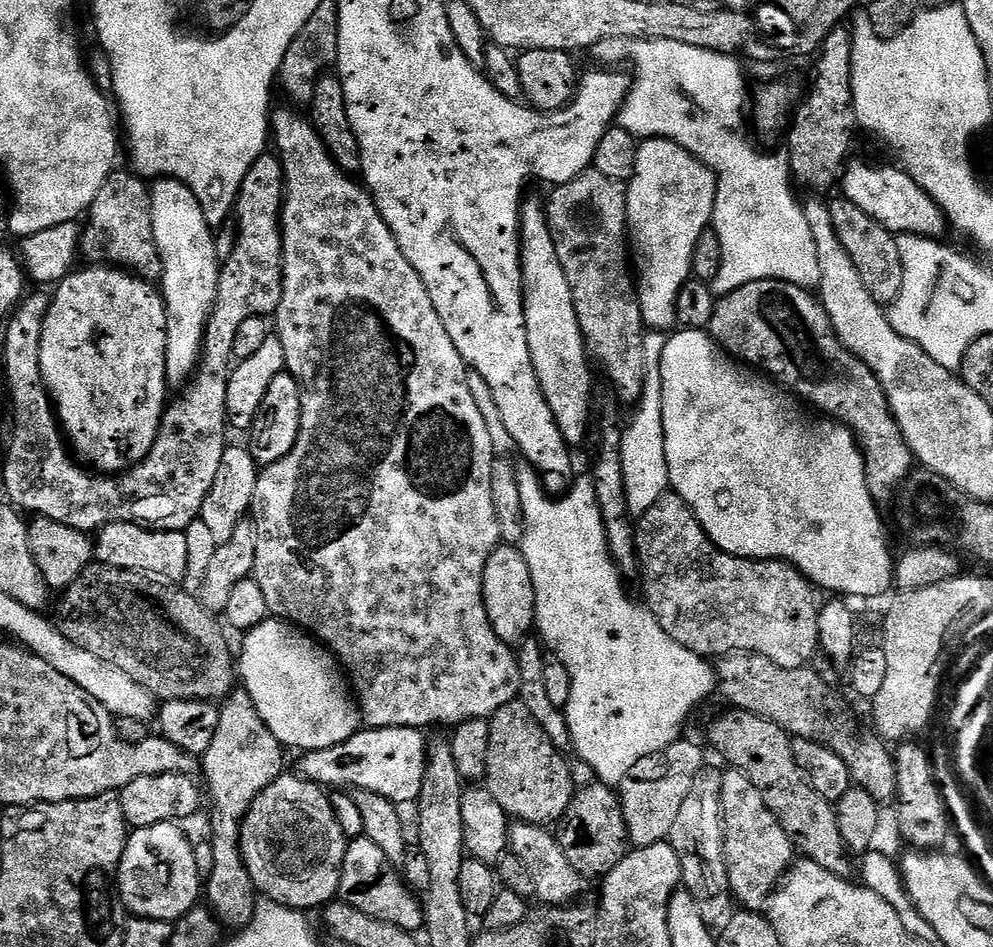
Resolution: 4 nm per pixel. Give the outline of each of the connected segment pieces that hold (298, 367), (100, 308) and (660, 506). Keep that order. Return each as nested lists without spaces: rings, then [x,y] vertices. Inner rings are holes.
[[[277,107],[270,117],[270,132],[274,137],[274,148],[276,144],[277,149],[275,148],[275,151],[279,155],[280,163],[284,166],[286,177],[284,210],[282,213],[282,231],[285,241],[285,284],[284,294],[274,313],[274,332],[275,335],[280,337],[285,347],[287,371],[300,382],[304,398],[304,413],[302,414],[300,437],[294,446],[294,450],[290,450],[290,454],[286,454],[286,458],[267,465],[261,471],[260,481],[256,487],[258,512],[260,508],[260,520],[258,519],[260,542],[258,544],[258,554],[256,555],[254,578],[258,582],[258,586],[262,586],[262,592],[266,594],[268,610],[273,617],[295,624],[297,628],[315,636],[336,657],[337,661],[342,665],[343,671],[350,677],[350,684],[354,689],[355,699],[360,705],[363,723],[368,728],[419,728],[428,730],[431,724],[455,726],[471,720],[488,720],[498,710],[502,710],[502,706],[513,703],[519,697],[520,687],[522,686],[522,674],[520,673],[520,661],[517,653],[514,651],[513,645],[504,642],[494,632],[494,626],[488,621],[486,606],[484,605],[484,571],[486,570],[486,562],[493,550],[500,547],[502,543],[499,516],[495,510],[494,494],[491,492],[492,464],[497,461],[498,456],[496,447],[492,445],[492,439],[490,438],[490,430],[488,429],[489,417],[476,400],[477,389],[475,387],[472,388],[471,382],[468,381],[468,375],[470,375],[468,363],[462,358],[458,346],[454,344],[454,338],[450,338],[450,334],[446,332],[446,326],[442,324],[442,318],[438,318],[438,310],[434,310],[434,302],[430,298],[430,294],[426,290],[418,270],[414,270],[414,266],[410,266],[410,262],[406,258],[406,254],[402,254],[402,250],[398,246],[396,236],[390,230],[390,226],[386,226],[378,206],[372,200],[372,193],[368,191],[363,183],[357,182],[355,184],[352,181],[355,179],[336,165],[335,161],[332,160],[331,154],[328,153],[319,131],[313,126],[311,119],[304,117],[303,120],[295,112],[297,111],[295,107],[289,107]]]
[[[84,266],[73,270],[69,276],[55,285],[48,302],[48,313],[42,322],[40,331],[40,377],[50,393],[58,423],[70,445],[71,451],[85,465],[91,466],[100,474],[119,474],[133,465],[139,464],[150,454],[156,440],[160,437],[160,428],[164,422],[166,405],[169,403],[170,385],[166,370],[166,342],[168,341],[168,315],[161,289],[155,283],[144,280],[123,268],[115,266]]]
[[[665,494],[662,498],[658,498],[658,502],[654,502],[654,506],[650,506],[650,510],[646,510],[639,517],[635,529],[638,566],[642,572],[644,570],[645,597],[643,596],[643,599],[646,601],[647,608],[656,616],[662,630],[666,630],[666,634],[670,634],[670,638],[674,638],[674,642],[686,646],[686,650],[696,652],[699,656],[705,658],[713,658],[712,656],[723,658],[731,656],[733,652],[753,652],[770,658],[770,662],[778,662],[778,666],[786,666],[786,670],[807,668],[813,663],[812,659],[818,656],[820,646],[818,626],[821,605],[816,604],[818,592],[812,581],[807,580],[794,565],[787,564],[785,560],[747,560],[741,556],[723,552],[706,534],[706,530],[700,525],[696,515],[693,514],[691,506],[682,497],[675,494]]]

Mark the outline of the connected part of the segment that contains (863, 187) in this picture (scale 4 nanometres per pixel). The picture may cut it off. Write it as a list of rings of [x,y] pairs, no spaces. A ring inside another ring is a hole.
[[[853,159],[844,170],[842,177],[843,199],[854,202],[854,206],[858,206],[858,210],[866,210],[866,214],[873,216],[882,226],[886,226],[886,230],[890,230],[893,234],[908,232],[909,237],[943,237],[944,224],[946,225],[945,212],[937,204],[936,199],[932,197],[932,193],[926,191],[922,186],[918,186],[918,182],[914,182],[914,178],[907,170],[900,166],[895,168],[892,164],[871,164],[868,160],[855,160]]]

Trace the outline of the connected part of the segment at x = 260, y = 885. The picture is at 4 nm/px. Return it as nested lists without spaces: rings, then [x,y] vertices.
[[[285,774],[270,782],[270,786],[252,803],[240,825],[240,852],[257,893],[282,906],[301,910],[323,909],[339,897],[342,862],[346,858],[349,839],[342,830],[342,822],[338,822],[338,814],[334,814],[329,793],[299,774]]]

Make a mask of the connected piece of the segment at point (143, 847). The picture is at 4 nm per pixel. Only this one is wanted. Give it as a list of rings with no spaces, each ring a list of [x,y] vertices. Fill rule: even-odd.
[[[179,823],[159,824],[137,828],[129,835],[120,871],[116,873],[116,886],[125,909],[132,916],[175,922],[197,907],[196,899],[202,896],[202,877],[193,841],[188,841],[180,828],[183,827]]]

